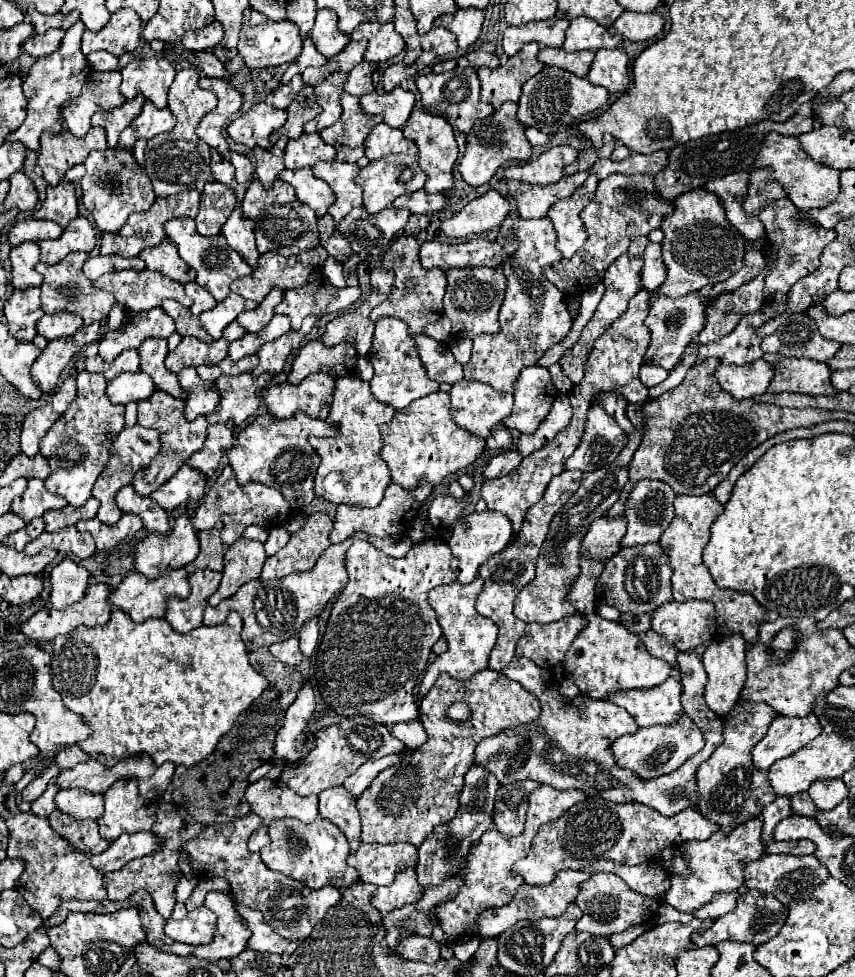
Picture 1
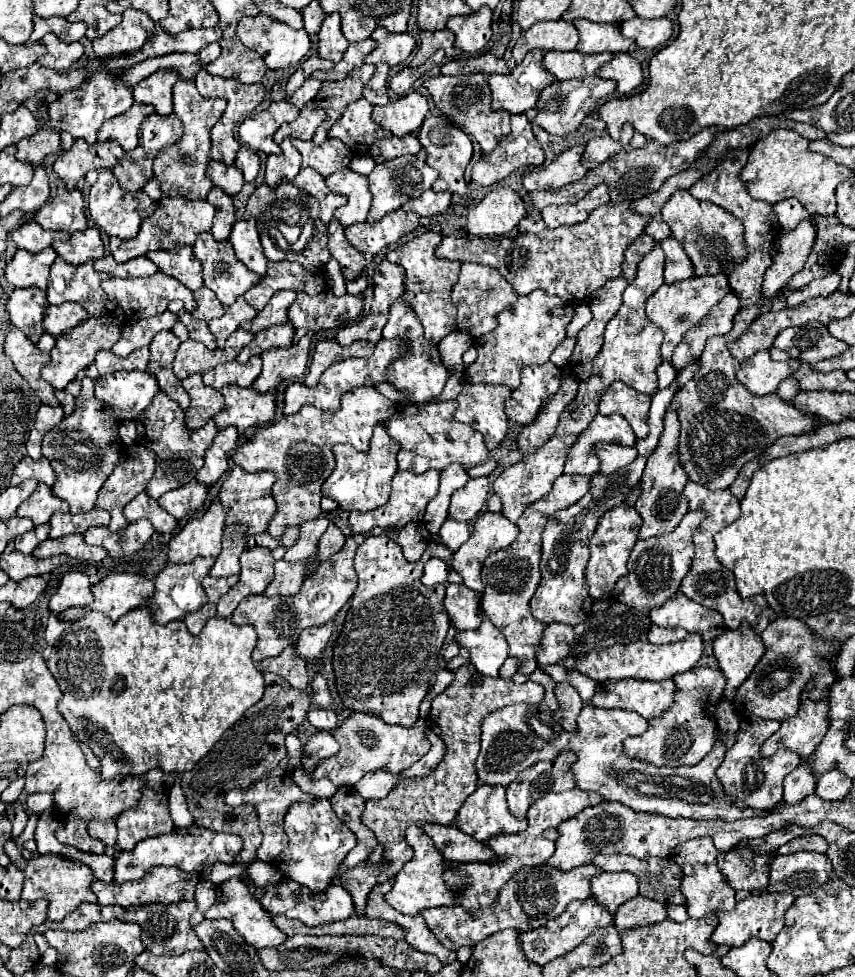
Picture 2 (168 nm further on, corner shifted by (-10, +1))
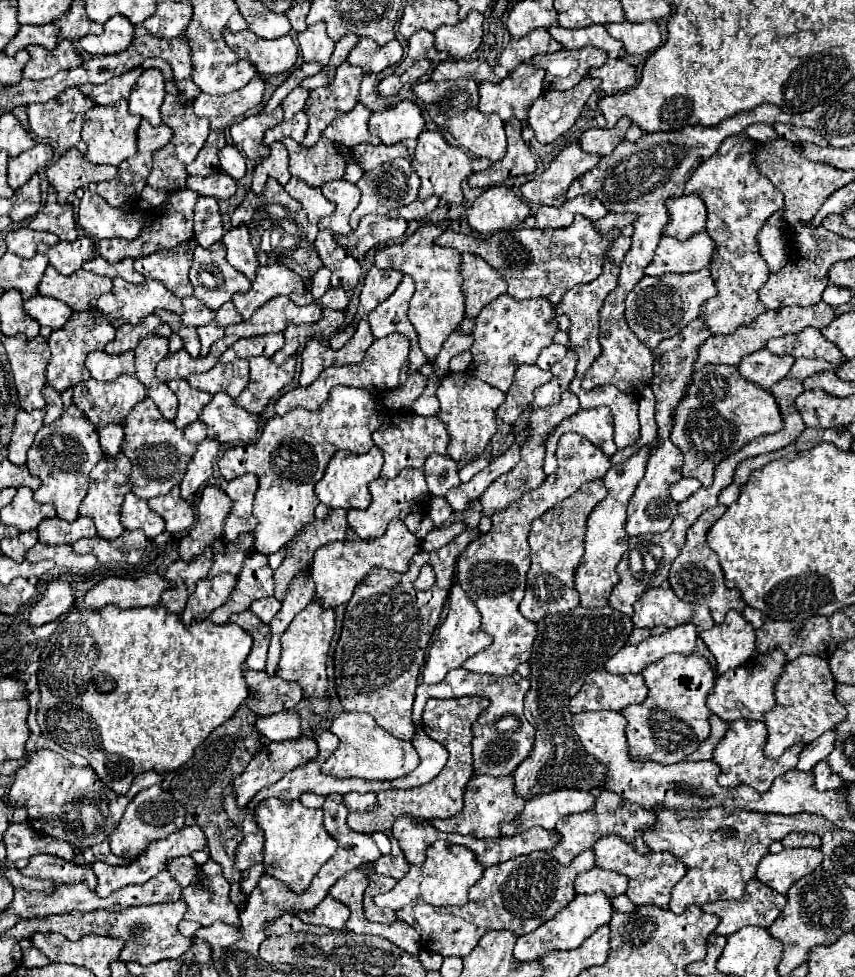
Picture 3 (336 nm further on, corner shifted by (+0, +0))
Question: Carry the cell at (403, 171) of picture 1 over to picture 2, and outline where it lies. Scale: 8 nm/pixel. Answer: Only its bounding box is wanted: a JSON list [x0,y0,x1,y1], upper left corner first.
[367,156,437,224]

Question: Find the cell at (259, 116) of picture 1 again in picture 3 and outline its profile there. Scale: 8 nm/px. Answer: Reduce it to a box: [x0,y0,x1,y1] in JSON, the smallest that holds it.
[231,107,283,163]

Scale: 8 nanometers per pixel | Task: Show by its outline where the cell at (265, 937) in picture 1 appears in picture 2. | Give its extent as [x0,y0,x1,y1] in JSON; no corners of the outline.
[205,876,287,948]

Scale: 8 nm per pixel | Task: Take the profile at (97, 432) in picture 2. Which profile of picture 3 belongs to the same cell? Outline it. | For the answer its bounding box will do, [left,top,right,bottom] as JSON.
[27,405,103,521]

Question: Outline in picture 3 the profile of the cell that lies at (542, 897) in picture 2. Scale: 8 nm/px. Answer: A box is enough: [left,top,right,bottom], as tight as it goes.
[397,851,593,957]

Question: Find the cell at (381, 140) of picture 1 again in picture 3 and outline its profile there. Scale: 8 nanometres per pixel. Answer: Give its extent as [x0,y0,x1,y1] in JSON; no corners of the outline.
[351,143,409,171]

